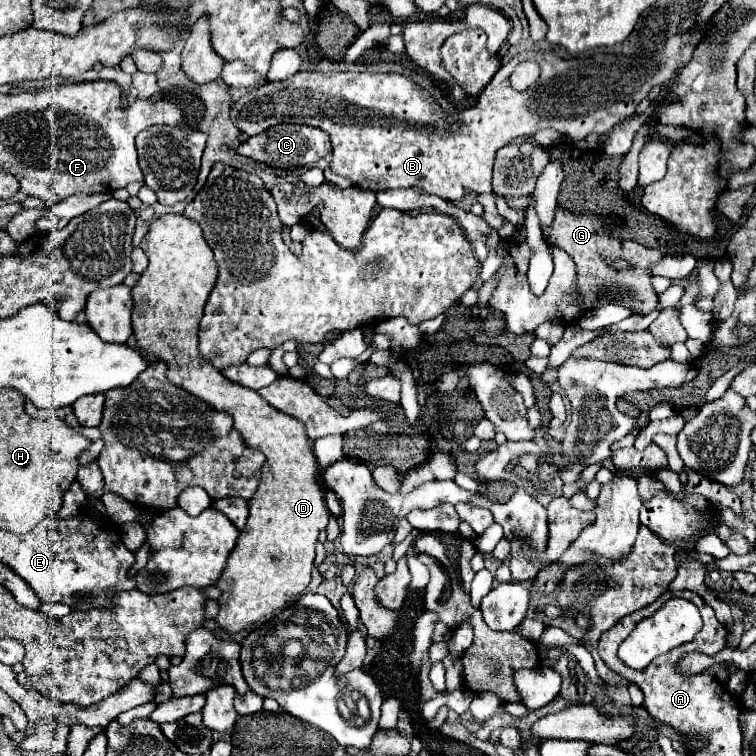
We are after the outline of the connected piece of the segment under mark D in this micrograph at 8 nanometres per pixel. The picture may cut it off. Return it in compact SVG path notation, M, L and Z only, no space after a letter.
M167 213L153 221L149 233L141 243L141 249L149 257L149 267L143 271L141 281L133 287L133 299L137 301L133 309L133 333L137 337L137 347L169 363L167 377L171 383L185 387L189 393L201 397L217 411L227 411L233 417L235 429L239 429L245 443L253 449L259 449L267 457L265 465L261 467L259 489L255 497L249 501L247 529L241 531L237 545L227 559L227 569L217 583L223 595L219 597L221 609L215 621L221 629L235 635L245 627L257 623L259 619L279 613L285 607L285 603L289 601L295 603L299 599L295 595L301 595L307 589L311 581L317 537L327 527L327 521L331 517L321 489L321 477L319 477L321 471L319 471L313 447L309 445L309 437L305 435L305 425L299 419L283 415L283 411L277 411L275 407L265 403L265 399L261 401L261 395L257 391L225 379L223 373L219 373L207 359L201 359L203 355L199 353L199 337L197 337L199 321L203 317L203 307L209 299L209 293L217 281L217 263L213 259L211 247L203 239L201 227L193 219L187 219L185 215Z

